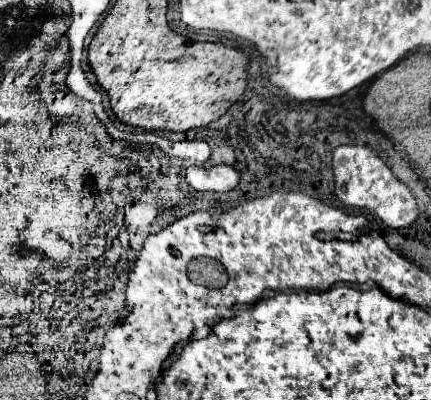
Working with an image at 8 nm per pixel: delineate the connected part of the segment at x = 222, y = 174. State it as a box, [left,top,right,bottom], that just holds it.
[186,164,240,192]

